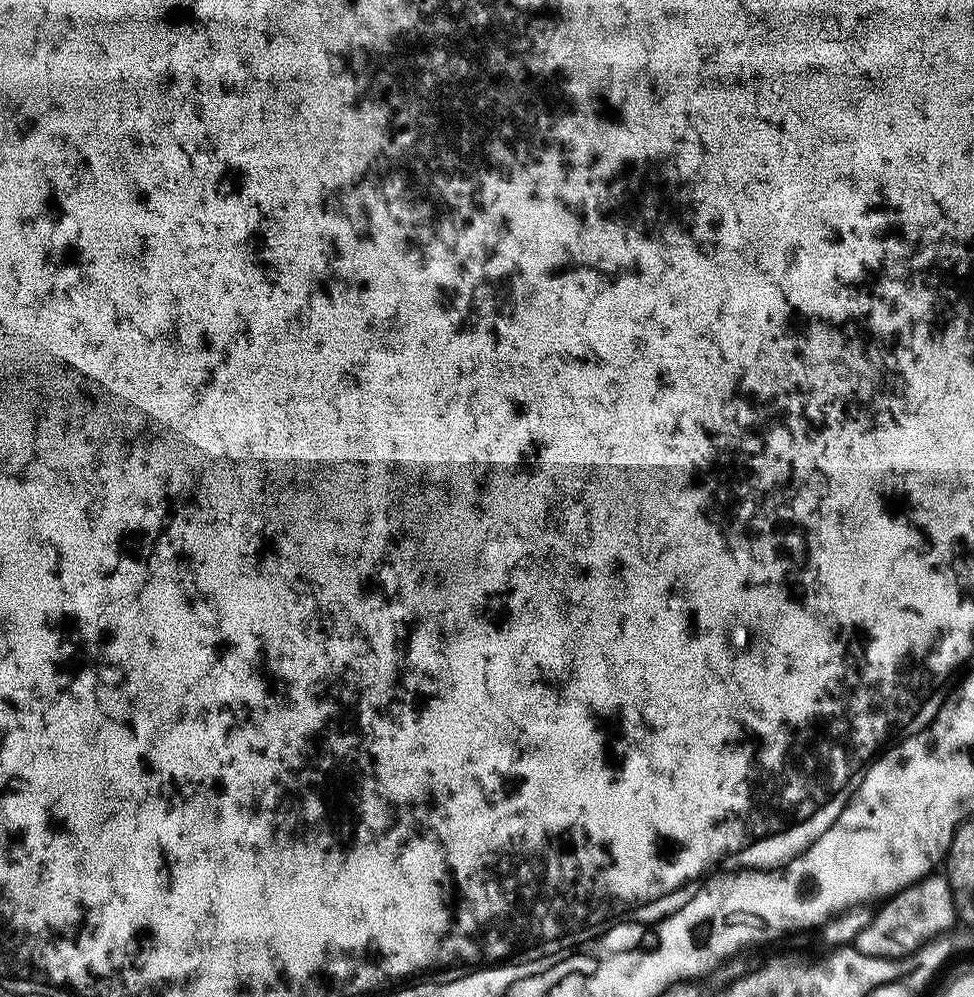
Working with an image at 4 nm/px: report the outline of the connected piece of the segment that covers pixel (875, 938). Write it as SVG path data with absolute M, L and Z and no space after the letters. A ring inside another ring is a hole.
M944 874L923 876L916 884L887 897L880 907L873 913L866 930L862 930L854 942L858 951L874 958L897 960L900 956L909 956L923 944L929 944L935 936L951 933L952 923L958 920L952 888Z

